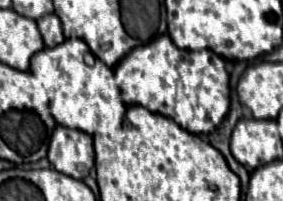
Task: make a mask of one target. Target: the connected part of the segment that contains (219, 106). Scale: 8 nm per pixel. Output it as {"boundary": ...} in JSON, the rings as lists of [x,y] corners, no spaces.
{"boundary":[[[162,35],[146,47],[134,47],[126,59],[122,59],[116,67],[113,67],[116,75],[116,85],[120,89],[120,95],[126,105],[144,105],[146,109],[160,113],[164,117],[174,119],[182,129],[196,133],[196,135],[208,135],[212,133],[218,123],[224,119],[228,113],[230,105],[230,87],[228,87],[228,71],[226,71],[226,61],[220,55],[214,55],[212,49],[198,49],[198,51],[180,51],[174,47],[172,39],[168,35]]]}

